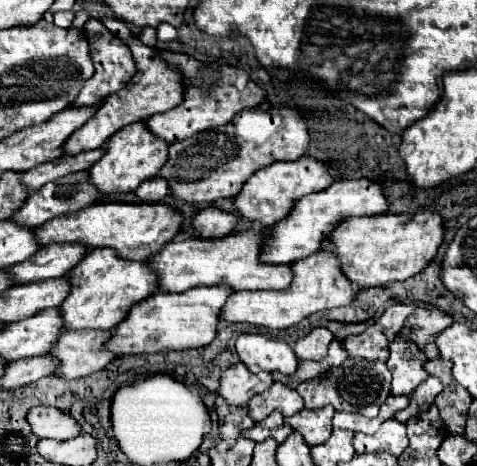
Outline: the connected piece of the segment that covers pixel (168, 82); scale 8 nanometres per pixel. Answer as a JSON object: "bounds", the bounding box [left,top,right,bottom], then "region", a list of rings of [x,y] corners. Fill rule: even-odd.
{"bounds":[62,18,182,154],"region":[[[104,18],[102,20],[104,26],[114,32],[120,40],[124,40],[128,44],[128,48],[132,50],[134,54],[134,60],[136,64],[144,64],[142,70],[138,70],[134,74],[134,78],[118,92],[110,94],[104,98],[102,106],[94,112],[94,116],[84,124],[80,126],[62,146],[62,152],[64,154],[80,154],[80,152],[86,152],[86,150],[94,150],[94,148],[100,148],[116,130],[128,126],[128,124],[134,124],[134,122],[144,122],[148,120],[152,114],[158,114],[158,112],[166,112],[170,108],[174,108],[178,102],[182,102],[182,84],[180,84],[180,74],[176,70],[170,70],[162,60],[160,56],[156,54],[154,48],[150,46],[144,46],[136,36],[132,36],[132,32],[128,30],[128,26],[122,22],[122,20],[116,20],[116,18]]]}

